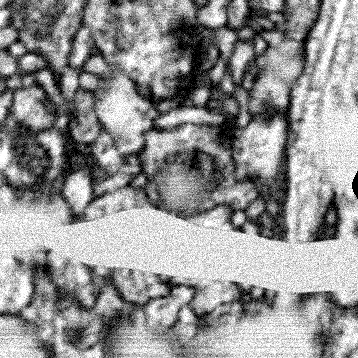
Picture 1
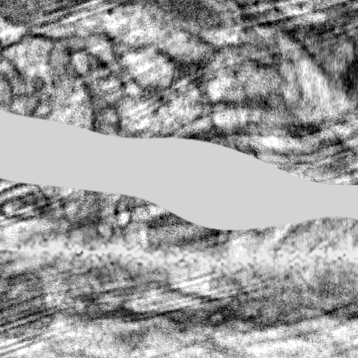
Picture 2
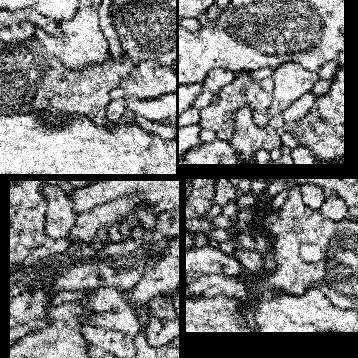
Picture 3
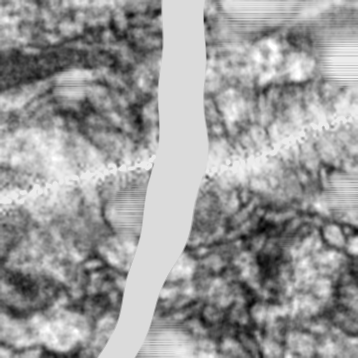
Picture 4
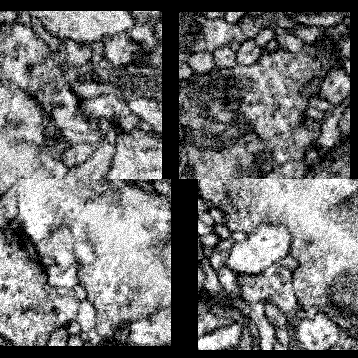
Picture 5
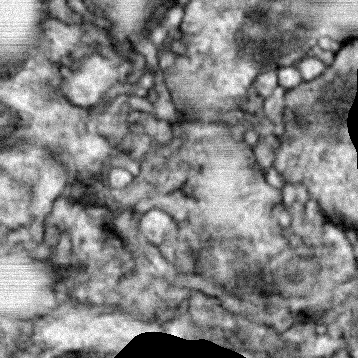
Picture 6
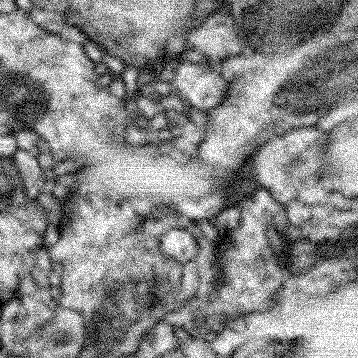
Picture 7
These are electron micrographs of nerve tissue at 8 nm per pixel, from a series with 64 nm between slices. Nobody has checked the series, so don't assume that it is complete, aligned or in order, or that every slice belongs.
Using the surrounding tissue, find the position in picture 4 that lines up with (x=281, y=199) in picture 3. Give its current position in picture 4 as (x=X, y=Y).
(x=302, y=232)

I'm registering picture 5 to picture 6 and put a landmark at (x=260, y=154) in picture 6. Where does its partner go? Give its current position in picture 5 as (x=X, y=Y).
(x=87, y=321)

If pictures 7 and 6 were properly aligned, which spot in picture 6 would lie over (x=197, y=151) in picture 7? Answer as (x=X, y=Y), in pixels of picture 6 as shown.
(x=108, y=143)

